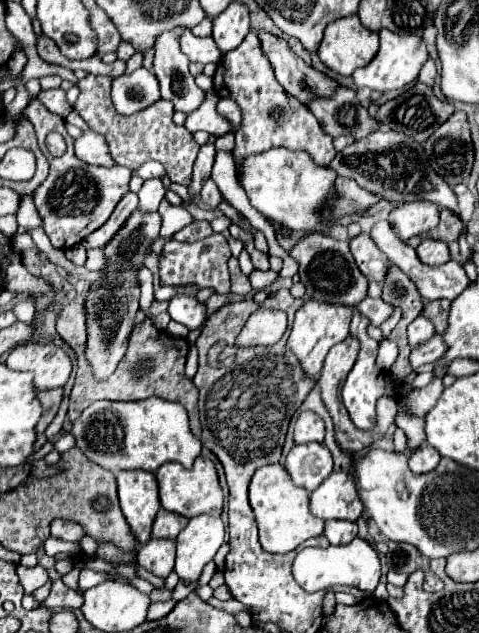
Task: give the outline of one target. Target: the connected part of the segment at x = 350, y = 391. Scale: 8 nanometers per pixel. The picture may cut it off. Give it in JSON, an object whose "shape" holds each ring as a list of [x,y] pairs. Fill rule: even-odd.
{"shape":[[[353,310],[353,320],[351,320],[351,336],[359,338],[361,350],[357,356],[357,362],[353,366],[353,370],[349,372],[345,386],[343,386],[343,402],[345,408],[353,420],[353,424],[361,430],[371,430],[375,426],[375,402],[381,396],[399,396],[397,390],[387,390],[387,376],[383,370],[377,368],[375,358],[377,358],[379,342],[367,336],[367,318],[363,318],[357,310]]]}

